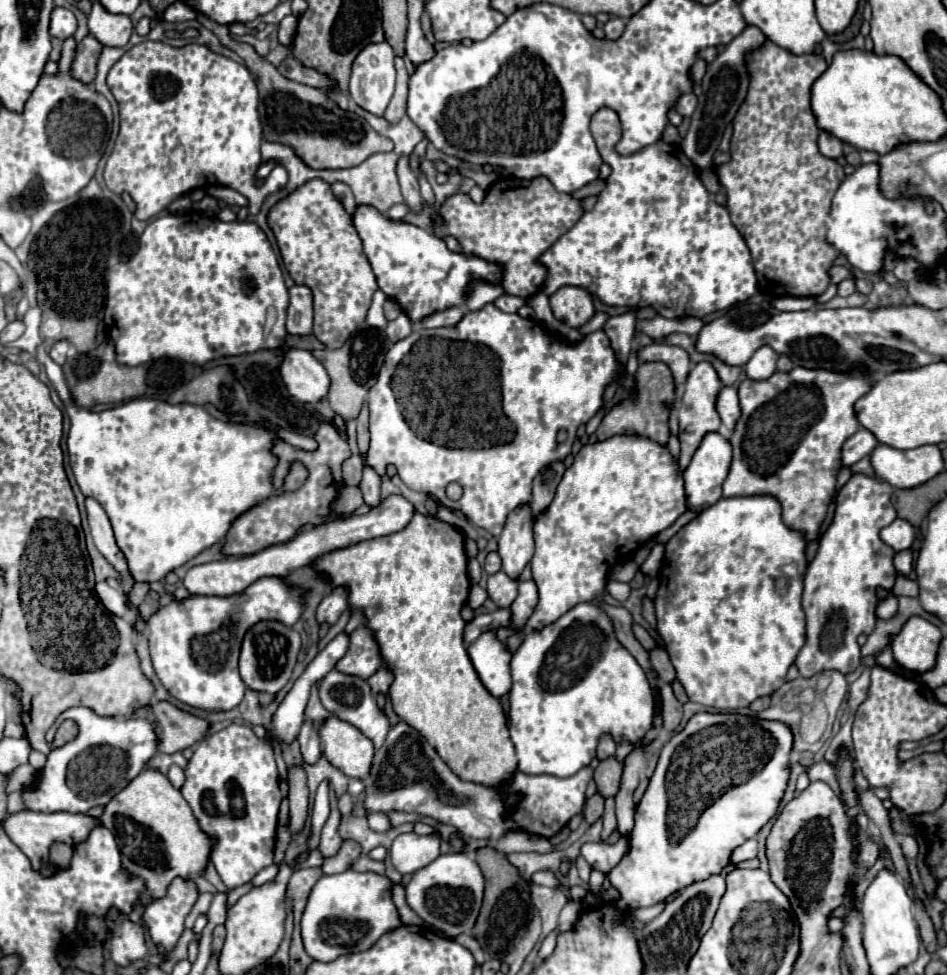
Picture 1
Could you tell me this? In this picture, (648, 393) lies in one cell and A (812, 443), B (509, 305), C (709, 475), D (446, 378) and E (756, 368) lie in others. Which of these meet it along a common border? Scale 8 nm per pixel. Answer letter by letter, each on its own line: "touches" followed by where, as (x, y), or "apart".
A: apart
B: apart
C: apart
D: touches (635, 390)
E: apart

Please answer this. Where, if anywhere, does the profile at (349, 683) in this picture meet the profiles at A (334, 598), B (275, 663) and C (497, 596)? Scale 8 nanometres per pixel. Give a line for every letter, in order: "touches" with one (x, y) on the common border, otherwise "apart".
A: apart
B: apart
C: apart

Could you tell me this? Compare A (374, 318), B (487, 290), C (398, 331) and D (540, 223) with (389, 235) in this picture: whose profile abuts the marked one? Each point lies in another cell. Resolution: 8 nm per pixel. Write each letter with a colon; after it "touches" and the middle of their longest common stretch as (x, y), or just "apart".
A: touches (383, 292)
B: touches (481, 282)
C: touches (409, 317)
D: touches (488, 260)

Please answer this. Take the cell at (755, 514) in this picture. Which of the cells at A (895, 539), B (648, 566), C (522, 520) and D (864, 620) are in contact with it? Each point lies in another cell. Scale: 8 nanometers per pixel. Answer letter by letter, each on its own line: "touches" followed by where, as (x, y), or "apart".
A: apart
B: touches (662, 561)
C: apart
D: touches (804, 614)

